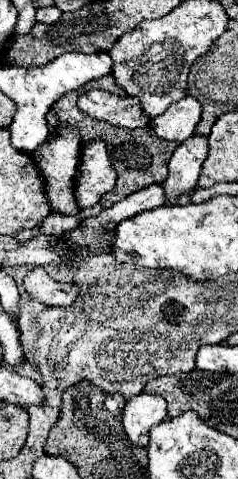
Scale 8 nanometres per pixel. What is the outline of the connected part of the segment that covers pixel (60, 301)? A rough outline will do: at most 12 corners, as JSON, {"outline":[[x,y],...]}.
{"outline":[[43,268],[31,270],[23,286],[47,306],[71,306],[75,284],[55,282]]}

